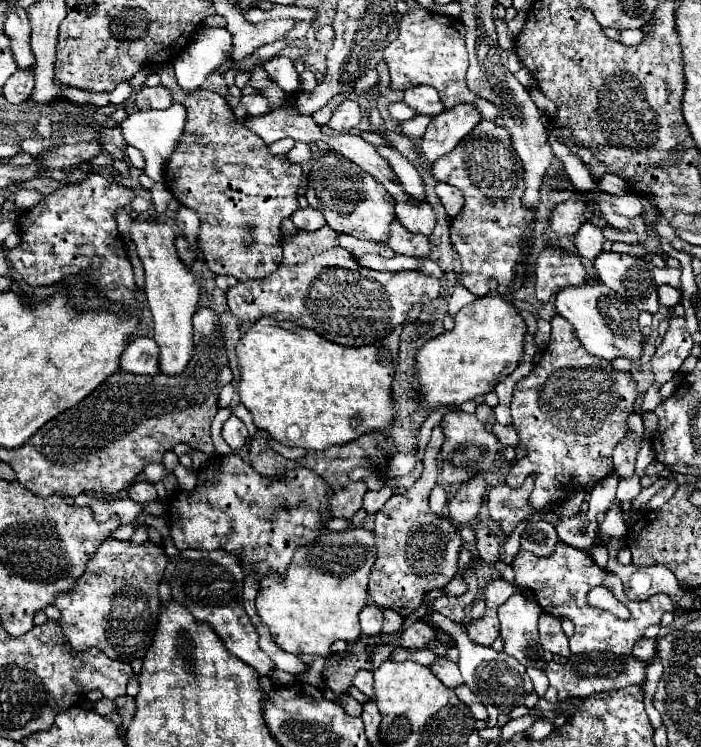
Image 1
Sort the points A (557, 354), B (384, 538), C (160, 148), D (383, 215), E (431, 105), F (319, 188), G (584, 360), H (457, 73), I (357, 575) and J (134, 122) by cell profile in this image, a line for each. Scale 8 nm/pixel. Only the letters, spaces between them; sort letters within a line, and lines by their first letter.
A G
B
C J
D F
E
H
I

